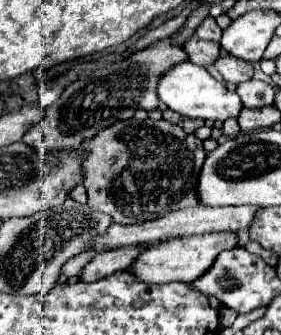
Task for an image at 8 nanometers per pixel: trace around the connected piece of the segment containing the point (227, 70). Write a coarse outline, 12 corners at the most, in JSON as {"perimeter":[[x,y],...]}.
{"perimeter":[[218,57],[214,67],[228,83],[250,81],[254,67],[238,57]]}

